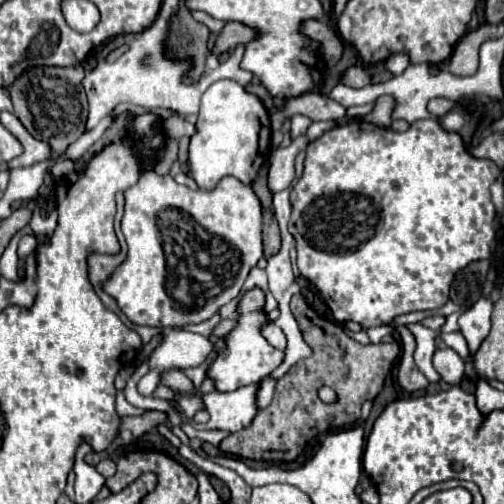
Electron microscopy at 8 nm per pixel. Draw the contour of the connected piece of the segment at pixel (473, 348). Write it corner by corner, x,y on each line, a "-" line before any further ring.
481,296
469,310
465,310
459,318
459,330
467,340
469,346
469,356
473,356
479,348
479,344
485,340
489,334
489,318
491,318
491,308
493,302
489,296

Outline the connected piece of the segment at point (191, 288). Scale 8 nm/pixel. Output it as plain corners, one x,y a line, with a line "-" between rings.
145,170
139,182
125,190
125,216
121,228
129,254
103,288
117,300
127,318
141,326
183,328
187,324
209,320
223,304
239,296
251,268
263,258
261,202
251,186
245,186
237,178
229,176
225,176
213,190
205,192
181,186
171,176
159,176
153,170

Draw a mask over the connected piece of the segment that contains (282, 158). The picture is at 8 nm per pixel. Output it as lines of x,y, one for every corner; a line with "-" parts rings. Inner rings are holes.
299,136
299,138
293,138
293,142
289,146
285,146
285,148
279,146
273,150
271,166
269,166
269,188
271,188
271,192
279,192
293,182
293,178
295,178
293,160
295,160
297,152
303,150
307,144
309,144
307,136

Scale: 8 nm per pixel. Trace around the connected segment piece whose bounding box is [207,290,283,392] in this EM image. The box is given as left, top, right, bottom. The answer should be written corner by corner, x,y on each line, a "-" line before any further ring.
251,290
247,292
241,302
239,302
239,324
229,332
225,338
225,350
219,352
215,362
209,366
207,374
215,380
215,388
221,392
235,390
239,386
251,386
259,382
263,376
271,374
279,362
283,360
283,352
273,348
263,336
261,336
261,326
267,324
267,316
261,314
265,302
265,294
261,290

